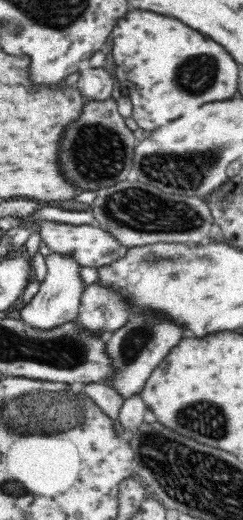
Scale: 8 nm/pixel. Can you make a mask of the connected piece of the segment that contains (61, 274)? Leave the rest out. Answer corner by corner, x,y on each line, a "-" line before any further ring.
50,253
46,258
46,264
47,276
40,282
39,292
30,303
18,310
20,321
36,331
55,329
65,322
73,321
77,317
84,291
84,283
79,276
79,269
82,265
77,264
71,256
68,259
67,256

